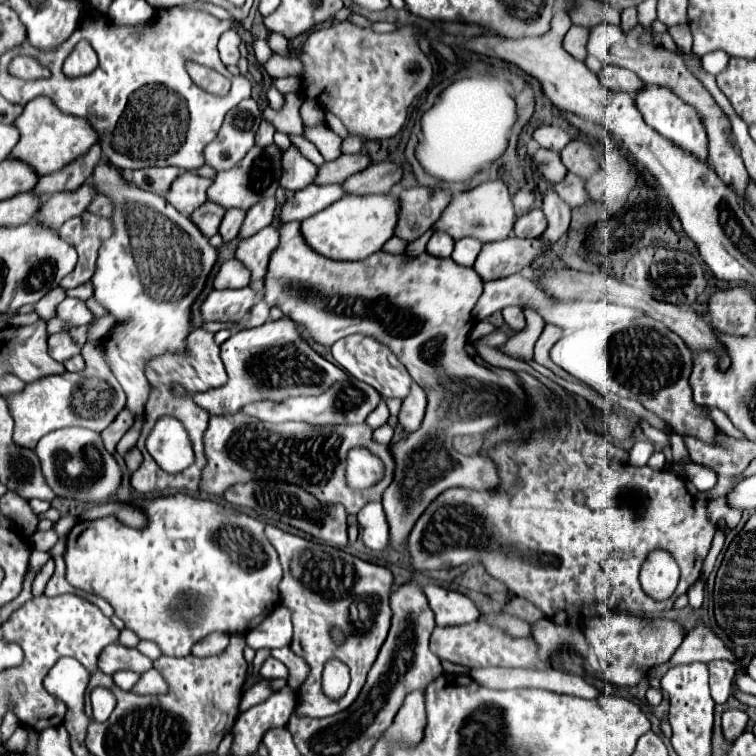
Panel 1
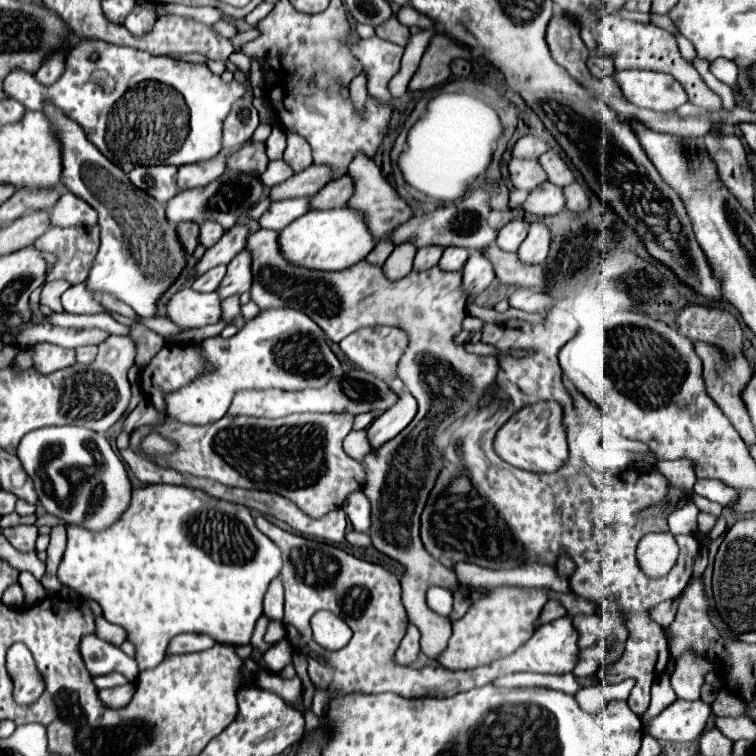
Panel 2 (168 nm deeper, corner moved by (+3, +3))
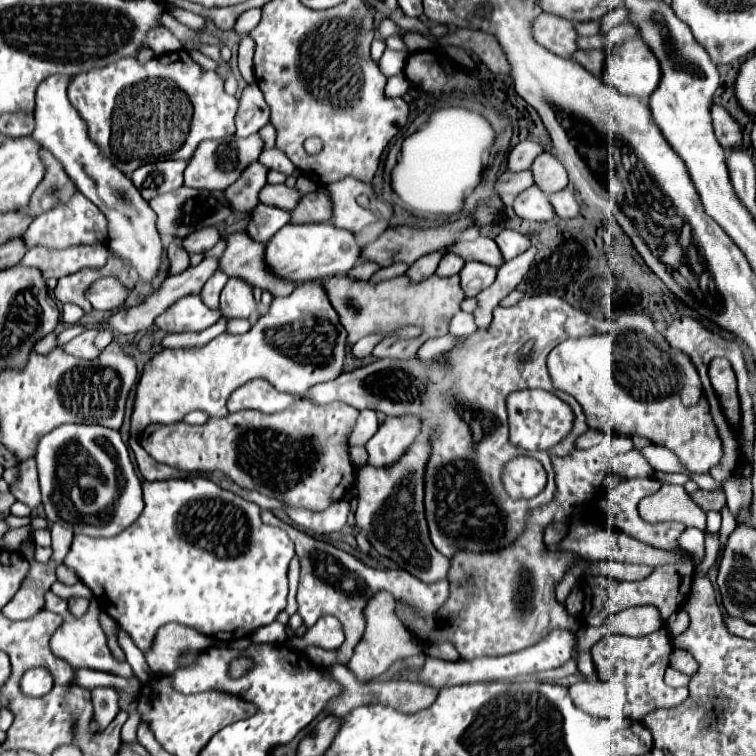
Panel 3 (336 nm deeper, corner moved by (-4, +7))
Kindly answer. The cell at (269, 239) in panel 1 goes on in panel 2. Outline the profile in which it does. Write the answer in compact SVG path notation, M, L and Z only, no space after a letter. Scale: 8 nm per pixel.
M245 248L239 252L227 266L227 274L217 288L221 298L227 298L231 294L243 294L251 288L251 252Z

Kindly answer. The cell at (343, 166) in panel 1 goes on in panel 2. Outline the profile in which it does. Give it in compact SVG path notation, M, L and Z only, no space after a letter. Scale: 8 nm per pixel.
M311 164L309 168L297 172L283 184L271 188L271 200L285 200L295 196L315 196L327 182L333 180L333 170L329 166Z

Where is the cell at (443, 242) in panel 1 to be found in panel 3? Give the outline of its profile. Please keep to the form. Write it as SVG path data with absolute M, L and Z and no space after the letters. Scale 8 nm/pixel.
M432 252L432 254L426 254L422 256L420 260L416 260L408 270L406 270L406 276L412 280L412 282L420 282L420 280L426 280L428 276L432 276L438 268L438 262L442 258L442 252Z

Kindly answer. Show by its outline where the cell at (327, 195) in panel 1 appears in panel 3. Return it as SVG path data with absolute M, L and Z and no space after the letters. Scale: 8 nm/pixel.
M258 204L250 214L250 222L246 230L248 236L252 236L252 240L268 242L284 224L288 224L288 220L290 220L290 212L284 212L274 206Z

